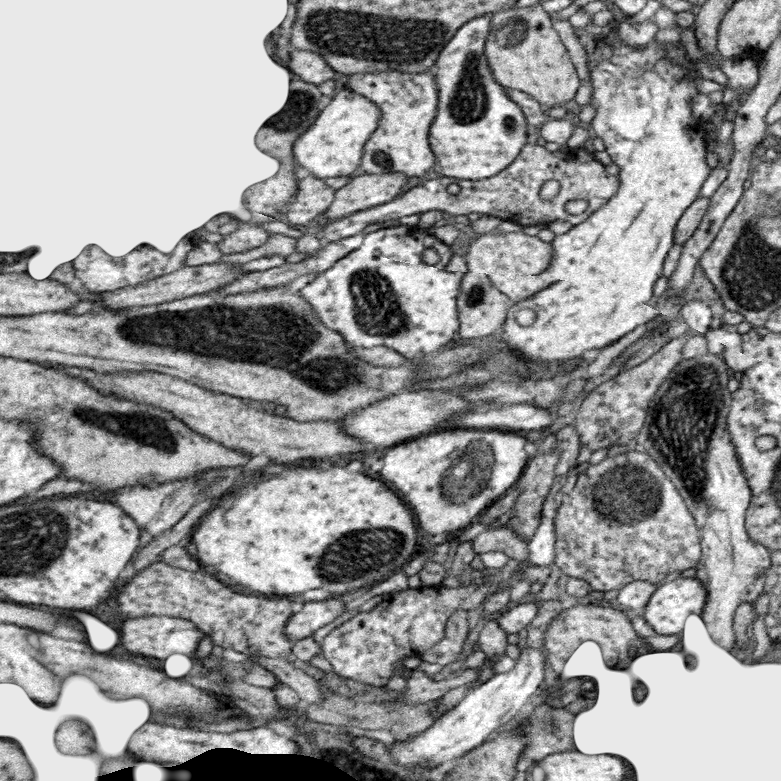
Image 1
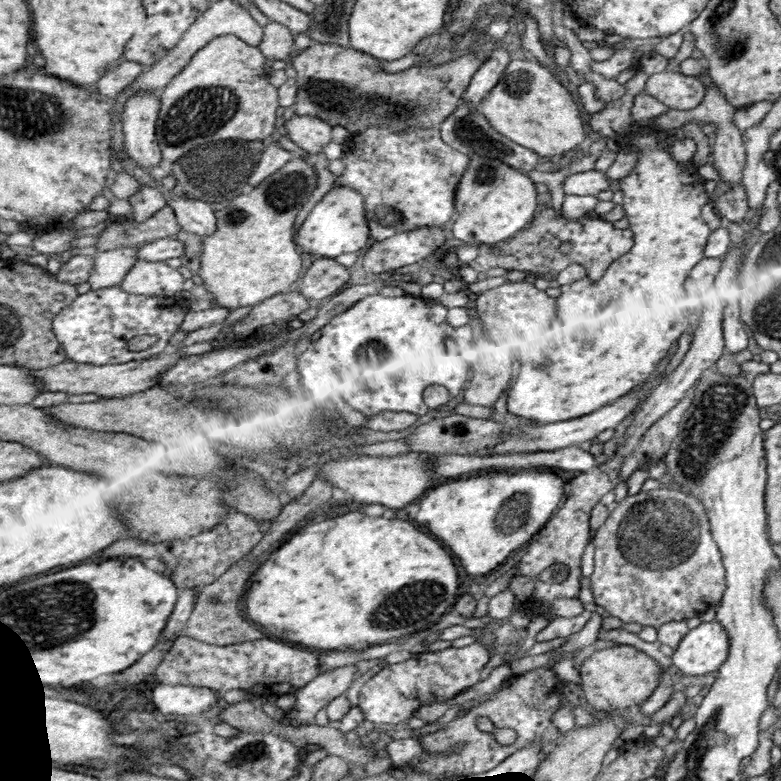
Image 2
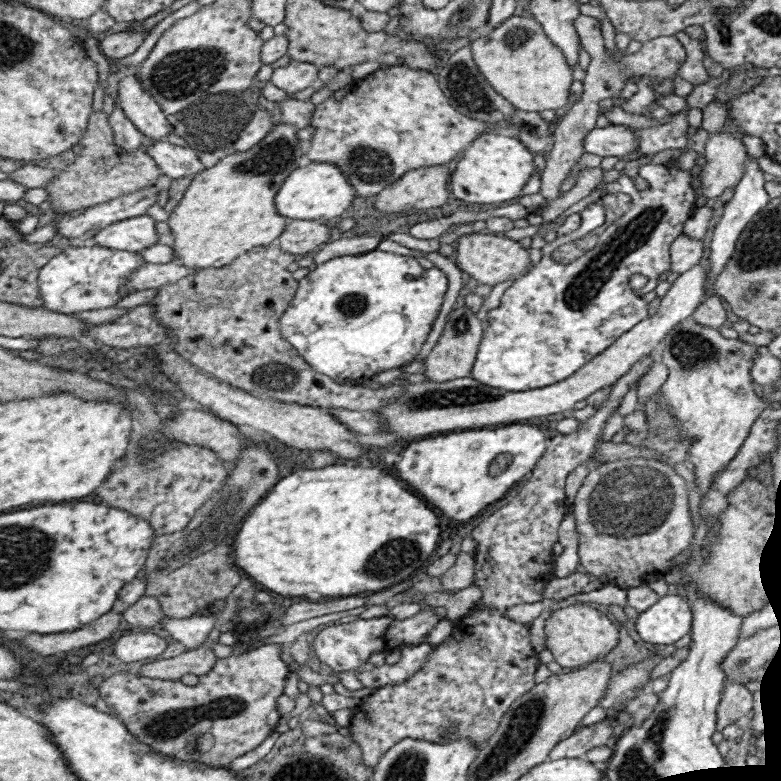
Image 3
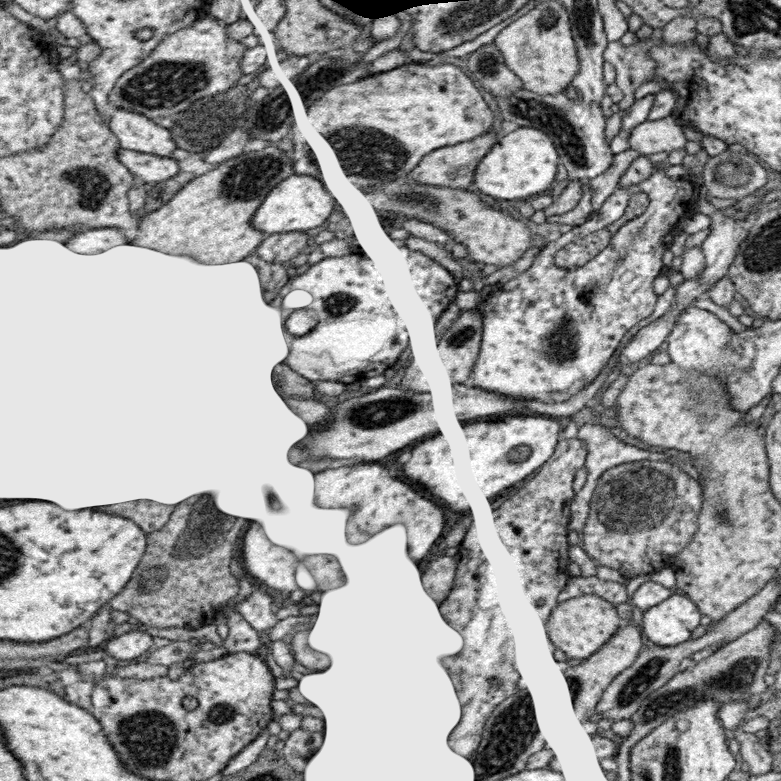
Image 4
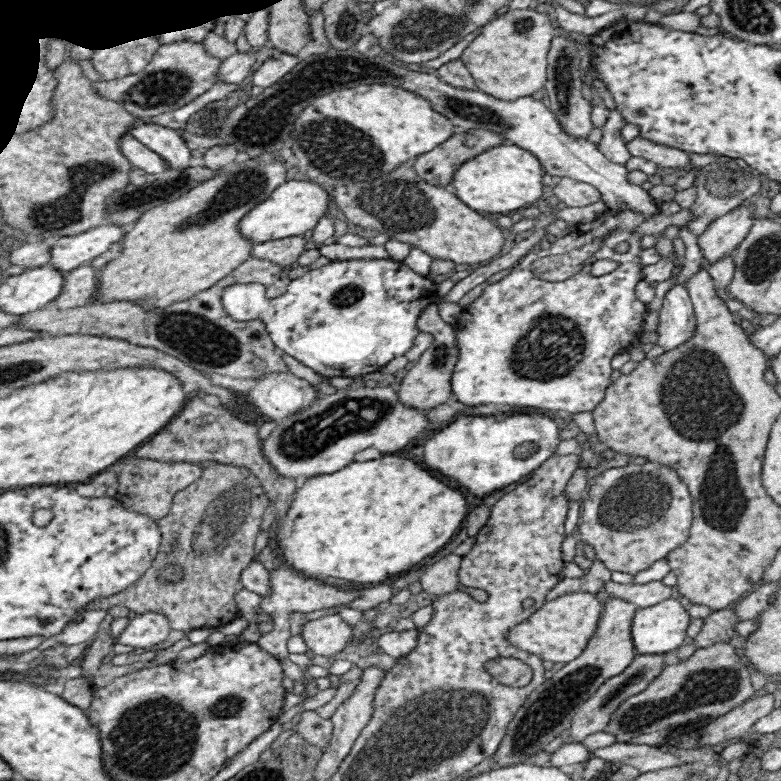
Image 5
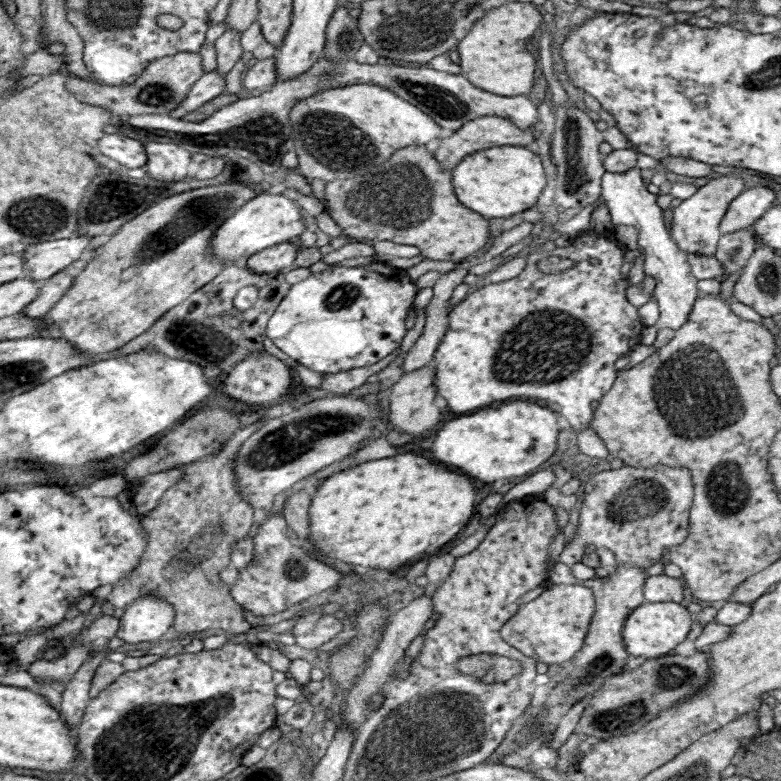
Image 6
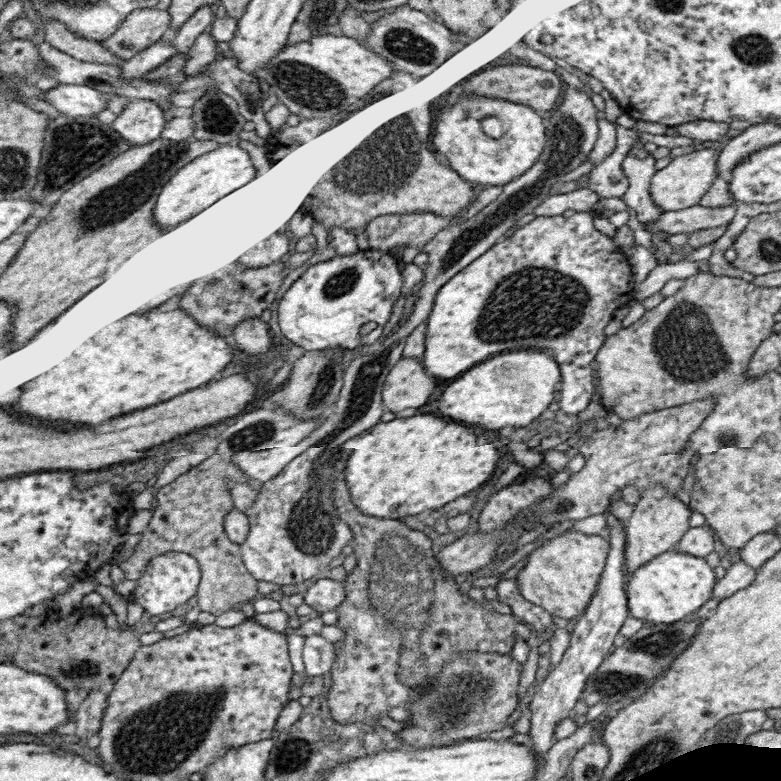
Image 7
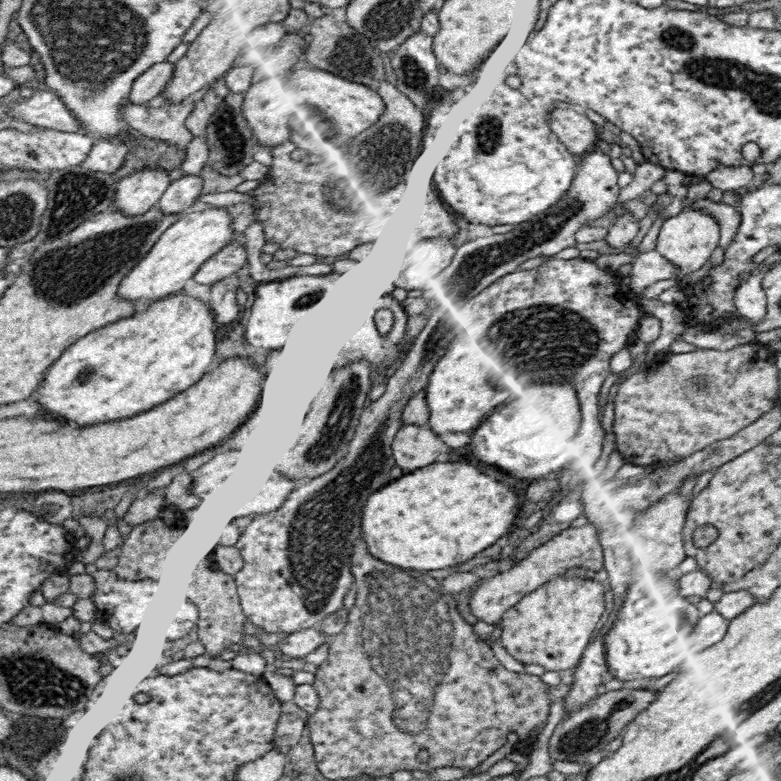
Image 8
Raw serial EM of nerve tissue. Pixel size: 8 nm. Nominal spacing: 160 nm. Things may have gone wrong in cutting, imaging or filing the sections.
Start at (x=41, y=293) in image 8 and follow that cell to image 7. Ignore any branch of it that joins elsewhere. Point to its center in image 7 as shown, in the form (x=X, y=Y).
(x=103, y=230)

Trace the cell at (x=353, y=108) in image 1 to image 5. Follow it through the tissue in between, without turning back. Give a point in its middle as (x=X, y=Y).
(x=295, y=207)

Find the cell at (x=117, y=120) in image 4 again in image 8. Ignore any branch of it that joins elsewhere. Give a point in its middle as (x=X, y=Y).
(x=137, y=193)

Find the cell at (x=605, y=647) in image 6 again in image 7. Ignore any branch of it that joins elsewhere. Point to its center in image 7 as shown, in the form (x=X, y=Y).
(x=659, y=519)

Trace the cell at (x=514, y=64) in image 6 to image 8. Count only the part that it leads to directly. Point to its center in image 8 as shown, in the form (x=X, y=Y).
(x=478, y=12)

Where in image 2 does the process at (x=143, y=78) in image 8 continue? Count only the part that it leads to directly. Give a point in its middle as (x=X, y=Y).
(x=223, y=94)

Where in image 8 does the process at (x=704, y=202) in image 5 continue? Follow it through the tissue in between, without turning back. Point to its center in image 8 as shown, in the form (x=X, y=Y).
(x=686, y=241)

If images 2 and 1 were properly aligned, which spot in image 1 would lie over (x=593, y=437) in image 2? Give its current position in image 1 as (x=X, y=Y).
(x=569, y=393)

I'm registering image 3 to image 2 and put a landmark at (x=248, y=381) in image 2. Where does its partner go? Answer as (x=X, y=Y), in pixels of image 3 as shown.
(x=238, y=331)

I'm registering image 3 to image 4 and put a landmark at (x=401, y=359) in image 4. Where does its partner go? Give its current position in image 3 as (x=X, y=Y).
(x=411, y=355)

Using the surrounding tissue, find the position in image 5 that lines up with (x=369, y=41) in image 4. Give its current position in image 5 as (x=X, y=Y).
(x=356, y=47)

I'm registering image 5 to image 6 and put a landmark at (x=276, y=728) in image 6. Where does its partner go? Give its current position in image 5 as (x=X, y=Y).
(x=276, y=728)

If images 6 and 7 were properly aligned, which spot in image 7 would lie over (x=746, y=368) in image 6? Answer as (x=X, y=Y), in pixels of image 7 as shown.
(x=743, y=322)

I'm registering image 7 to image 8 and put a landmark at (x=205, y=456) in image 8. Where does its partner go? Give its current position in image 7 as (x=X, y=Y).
(x=219, y=434)

